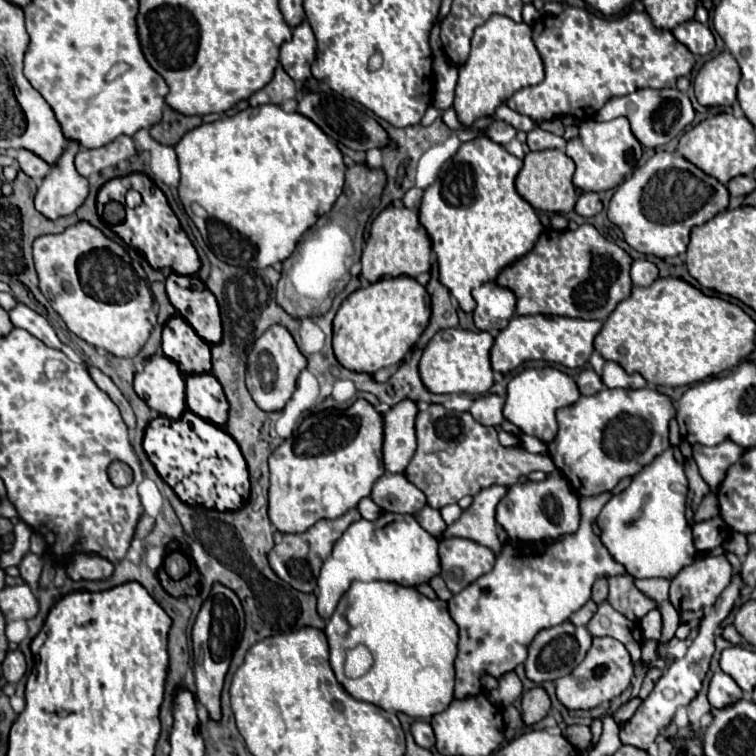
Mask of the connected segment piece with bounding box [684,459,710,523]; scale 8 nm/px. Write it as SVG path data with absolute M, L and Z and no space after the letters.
M688 459L686 465L684 465L684 471L686 471L686 477L688 477L688 501L686 501L686 519L692 523L692 517L694 517L694 511L698 509L702 497L706 493L710 493L710 487L706 485L706 481L700 477L698 473L698 467L694 463L694 459Z

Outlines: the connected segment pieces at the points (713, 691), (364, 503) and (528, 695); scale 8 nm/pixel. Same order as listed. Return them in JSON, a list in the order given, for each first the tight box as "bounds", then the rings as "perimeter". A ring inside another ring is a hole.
[{"bounds":[708,671,742,709],"perimeter":[[[716,671],[710,679],[710,689],[708,689],[710,705],[720,709],[740,699],[742,699],[742,689],[734,683],[734,679],[724,671]]]},{"bounds":[358,497,382,521],"perimeter":[[[364,497],[364,499],[358,503],[358,511],[360,511],[360,515],[362,515],[364,519],[370,519],[370,521],[382,514],[382,509],[380,509],[370,497]]]},{"bounds":[522,687,550,725],"perimeter":[[[534,687],[522,695],[522,721],[524,725],[534,725],[546,717],[550,709],[550,699],[542,687]]]}]

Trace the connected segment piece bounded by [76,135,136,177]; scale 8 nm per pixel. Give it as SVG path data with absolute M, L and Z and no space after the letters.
M120 135L116 141L102 145L98 149L80 149L76 155L76 169L80 175L88 177L92 171L102 171L106 167L116 167L120 161L136 153L134 141L128 135Z

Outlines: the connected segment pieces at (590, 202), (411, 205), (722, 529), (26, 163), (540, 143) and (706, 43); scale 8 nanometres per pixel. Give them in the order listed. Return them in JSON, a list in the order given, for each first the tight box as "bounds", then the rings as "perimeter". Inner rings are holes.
[{"bounds":[574,193,602,217],"perimeter":[[[582,193],[576,201],[576,207],[574,211],[580,215],[580,217],[592,217],[592,215],[598,215],[602,211],[602,201],[598,197],[598,193]]]},{"bounds":[404,187,422,209],"perimeter":[[[412,187],[406,195],[404,195],[404,205],[408,207],[408,209],[418,209],[420,207],[420,201],[422,201],[422,189],[418,189],[418,187]]]},{"bounds":[692,515,728,553],"perimeter":[[[718,515],[714,519],[708,521],[700,521],[692,525],[692,533],[694,533],[694,547],[700,553],[706,553],[710,549],[716,549],[726,537],[728,537],[728,525],[726,521]]]},{"bounds":[16,149,50,181],"perimeter":[[[18,149],[16,161],[20,163],[20,169],[22,169],[26,175],[30,175],[32,179],[36,179],[36,181],[44,179],[44,177],[48,175],[48,171],[50,171],[50,165],[48,165],[44,159],[36,157],[36,153],[32,153],[32,151],[28,151],[28,149]]]},{"bounds":[526,127,566,151],"perimeter":[[[534,127],[526,135],[528,135],[526,143],[528,143],[530,151],[542,151],[542,149],[560,149],[560,151],[564,151],[566,149],[566,139],[564,137],[542,131],[540,127]]]},{"bounds":[672,21,714,55],"perimeter":[[[686,21],[678,25],[672,35],[686,45],[694,55],[706,55],[714,49],[714,35],[708,29],[708,25],[702,25],[698,21]]]}]

